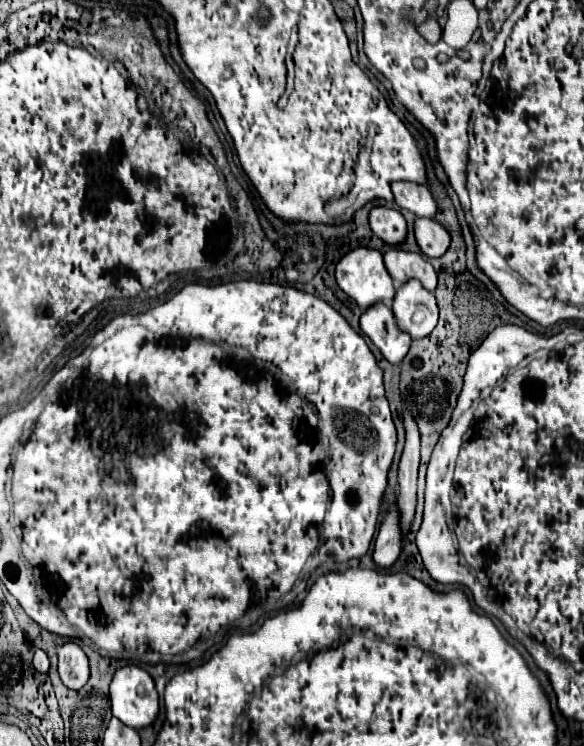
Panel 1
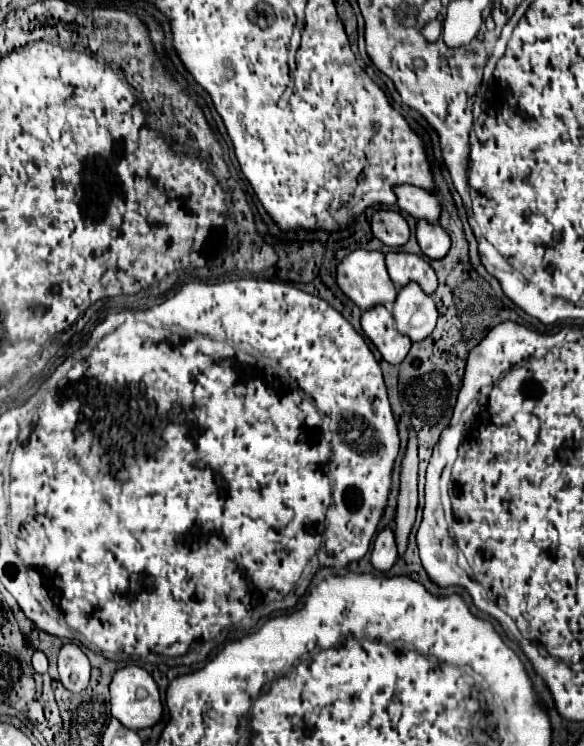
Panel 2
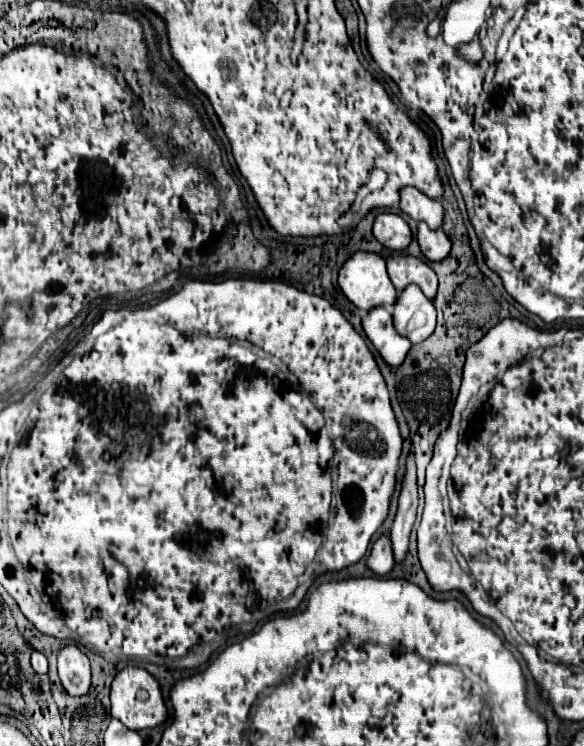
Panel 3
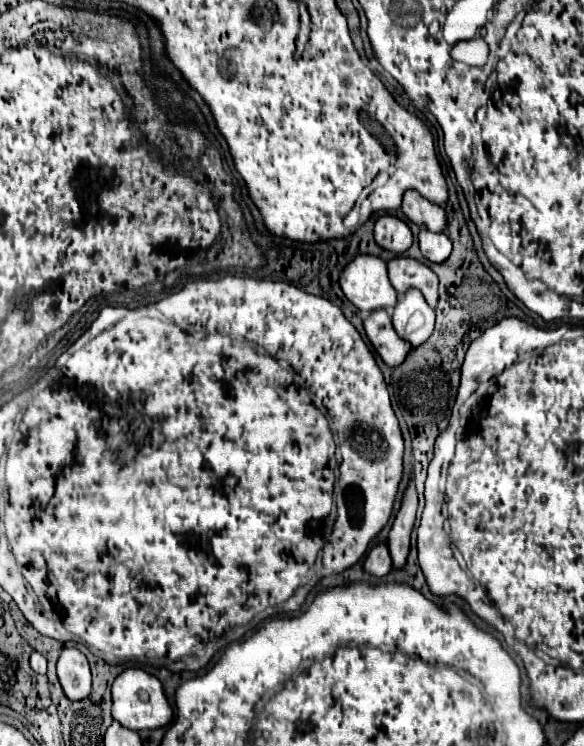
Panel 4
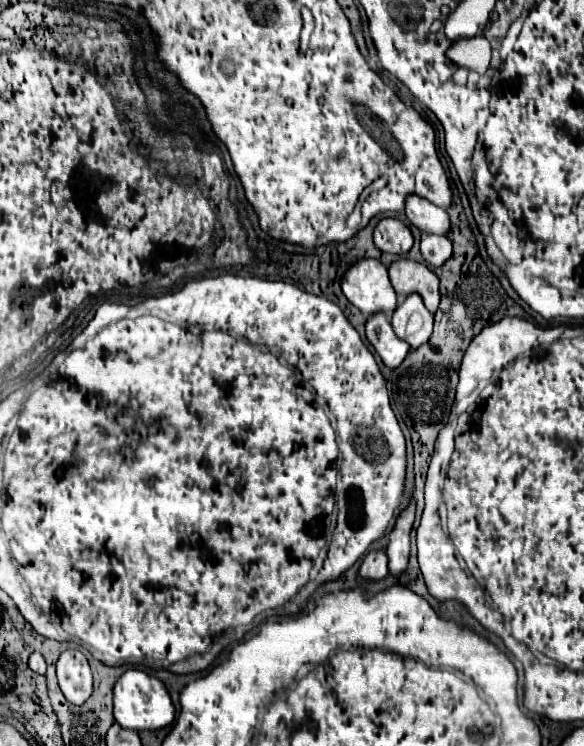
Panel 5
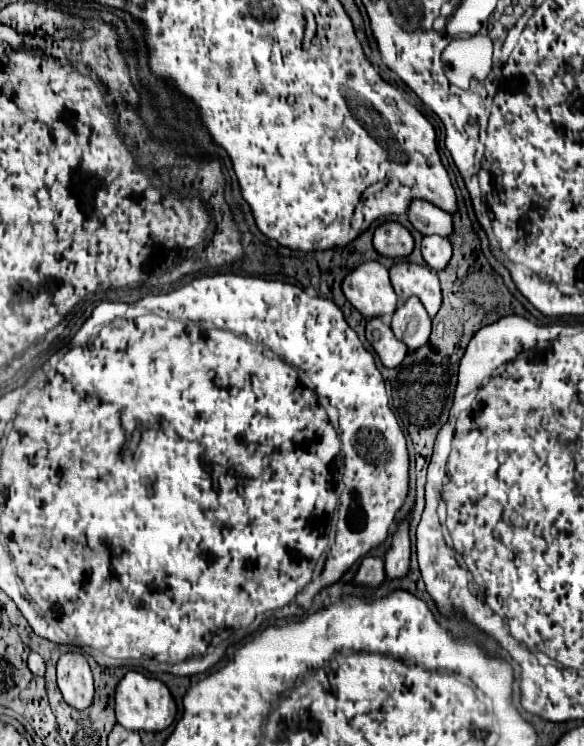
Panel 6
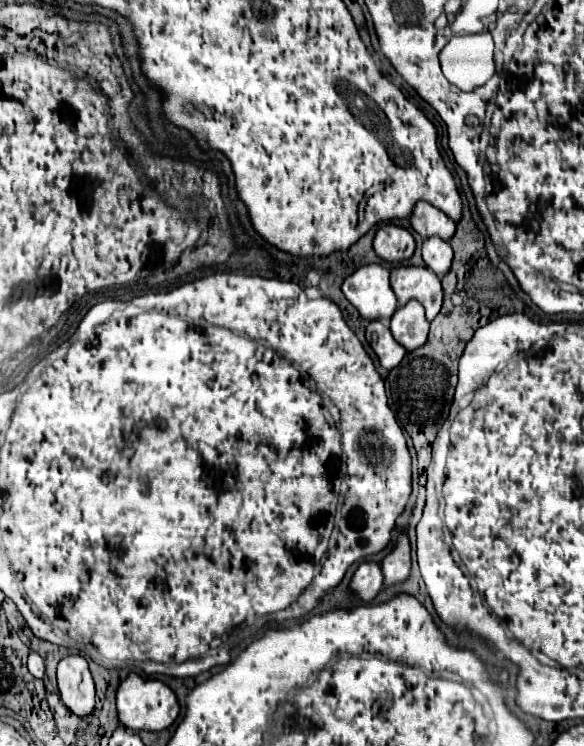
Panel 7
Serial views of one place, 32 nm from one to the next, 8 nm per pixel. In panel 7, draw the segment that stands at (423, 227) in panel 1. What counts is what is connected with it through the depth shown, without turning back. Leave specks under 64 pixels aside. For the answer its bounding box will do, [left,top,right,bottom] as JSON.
[422,238,452,276]

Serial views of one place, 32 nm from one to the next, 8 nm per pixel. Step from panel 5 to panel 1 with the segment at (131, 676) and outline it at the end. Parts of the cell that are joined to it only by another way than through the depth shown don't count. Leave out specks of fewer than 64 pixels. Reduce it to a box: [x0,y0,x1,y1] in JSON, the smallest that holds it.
[110,664,160,730]

